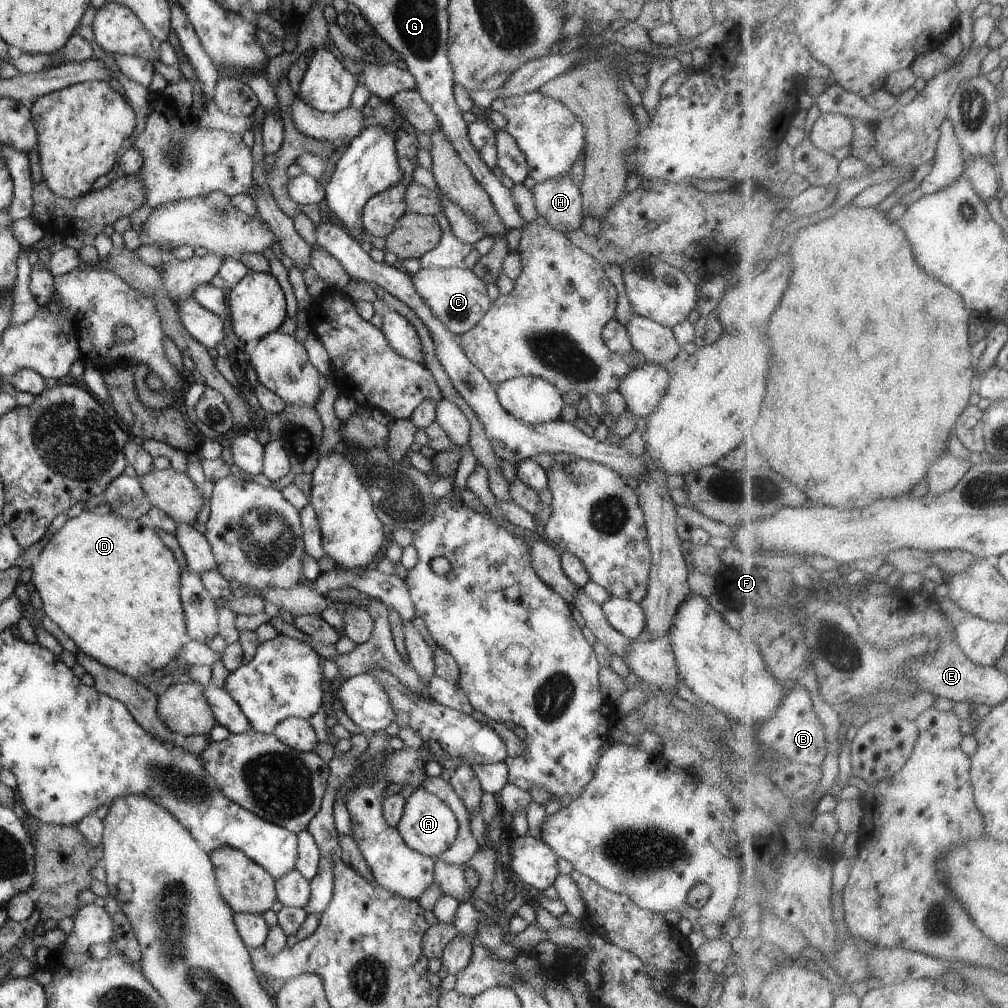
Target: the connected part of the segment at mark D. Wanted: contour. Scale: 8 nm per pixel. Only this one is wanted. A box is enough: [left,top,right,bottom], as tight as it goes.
[31,510,187,678]

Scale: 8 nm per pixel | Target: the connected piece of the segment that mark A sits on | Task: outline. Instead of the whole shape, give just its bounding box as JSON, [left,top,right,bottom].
[396,787,459,859]

